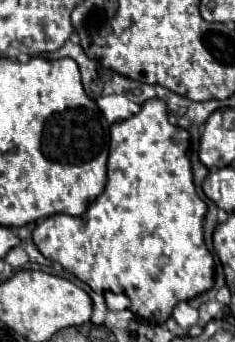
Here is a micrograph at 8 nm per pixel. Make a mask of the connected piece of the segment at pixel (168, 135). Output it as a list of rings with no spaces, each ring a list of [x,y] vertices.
[[[149,99],[131,119],[113,123],[105,191],[81,219],[53,215],[41,221],[33,231],[37,249],[47,259],[61,263],[65,271],[87,283],[95,293],[124,293],[131,299],[131,311],[139,319],[161,325],[171,317],[173,307],[179,301],[193,299],[213,287],[215,261],[203,241],[203,217],[207,205],[195,191],[187,149],[189,133],[169,123],[167,105],[161,99]]]

